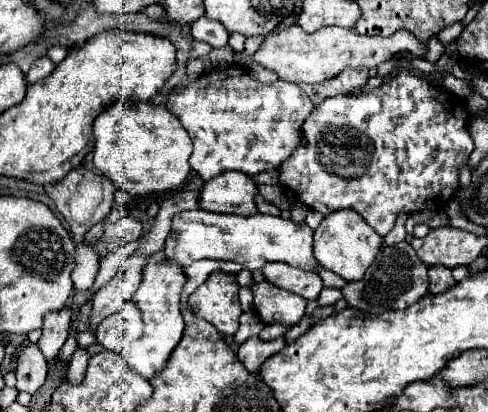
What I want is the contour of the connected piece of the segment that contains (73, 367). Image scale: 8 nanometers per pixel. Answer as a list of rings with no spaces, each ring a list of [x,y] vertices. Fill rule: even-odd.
[[[78,348],[74,352],[74,358],[72,358],[72,364],[68,368],[68,376],[66,376],[66,382],[70,384],[80,384],[84,380],[84,374],[86,374],[86,366],[88,366],[88,354],[84,348]]]

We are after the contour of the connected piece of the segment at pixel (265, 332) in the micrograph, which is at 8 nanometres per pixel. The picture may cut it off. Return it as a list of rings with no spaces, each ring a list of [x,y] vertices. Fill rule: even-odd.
[[[281,324],[266,325],[260,332],[259,337],[263,340],[272,340],[279,336],[283,336],[286,328]]]

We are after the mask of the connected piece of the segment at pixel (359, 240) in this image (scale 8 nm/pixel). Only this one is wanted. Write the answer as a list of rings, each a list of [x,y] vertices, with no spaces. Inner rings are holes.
[[[338,210],[334,214],[328,214],[320,226],[314,230],[314,256],[316,260],[334,274],[342,276],[344,280],[352,282],[364,276],[368,266],[374,262],[378,250],[384,246],[384,238],[374,232],[362,216],[354,210]]]

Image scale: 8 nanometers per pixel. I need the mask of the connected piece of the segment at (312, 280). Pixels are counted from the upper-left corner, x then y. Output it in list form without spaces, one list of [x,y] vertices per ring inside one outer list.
[[[266,264],[264,268],[264,274],[266,274],[266,280],[276,284],[278,288],[284,288],[284,290],[290,290],[298,296],[302,296],[304,300],[316,300],[320,290],[324,288],[322,284],[322,278],[316,276],[316,274],[308,274],[300,268],[294,268],[294,266],[288,266],[288,264]]]

